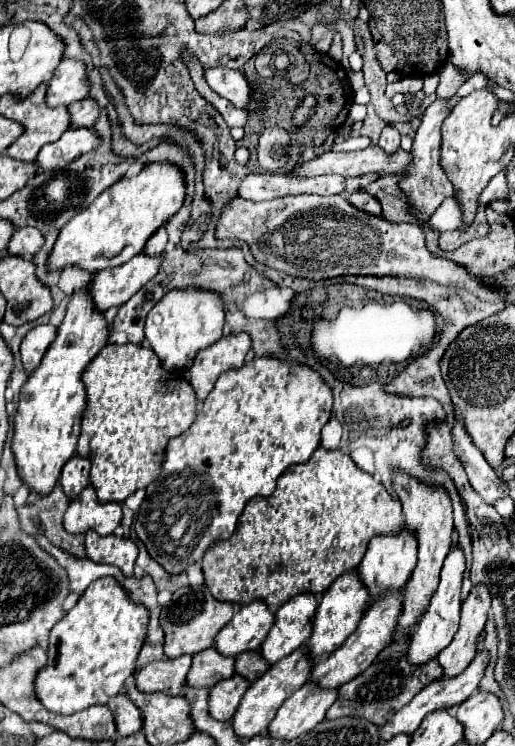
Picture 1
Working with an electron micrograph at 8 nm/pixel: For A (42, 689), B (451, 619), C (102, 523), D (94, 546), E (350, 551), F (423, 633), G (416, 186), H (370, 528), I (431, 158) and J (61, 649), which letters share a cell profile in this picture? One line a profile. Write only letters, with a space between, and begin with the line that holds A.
A J
B F
C
D
E H
G I

